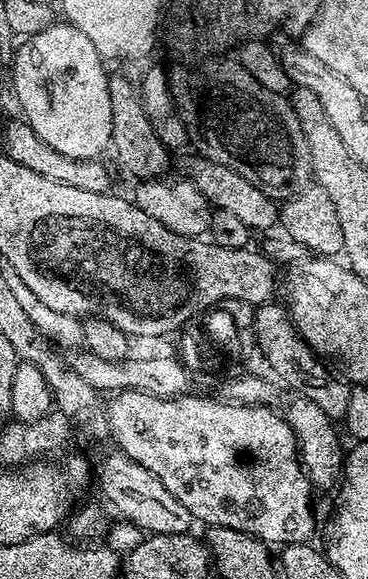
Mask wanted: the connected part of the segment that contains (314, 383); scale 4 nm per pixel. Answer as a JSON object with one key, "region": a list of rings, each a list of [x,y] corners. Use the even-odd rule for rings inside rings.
{"region":[[[266,302],[256,309],[257,327],[255,329],[255,344],[265,355],[269,368],[298,396],[305,396],[323,414],[327,414],[334,422],[344,421],[347,414],[347,404],[351,399],[351,387],[340,375],[331,371],[330,365],[322,360],[316,352],[310,348],[297,332],[293,321],[284,303]]]}

